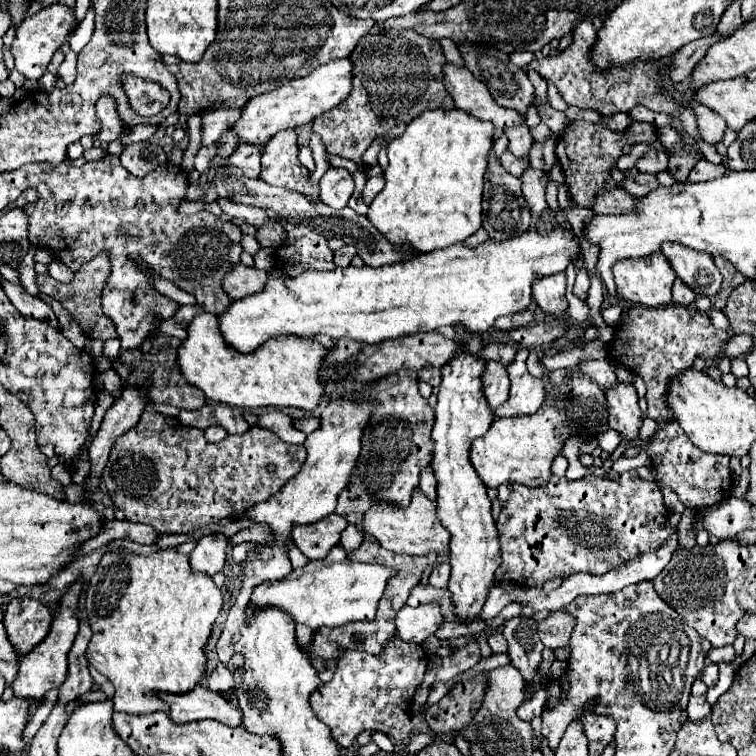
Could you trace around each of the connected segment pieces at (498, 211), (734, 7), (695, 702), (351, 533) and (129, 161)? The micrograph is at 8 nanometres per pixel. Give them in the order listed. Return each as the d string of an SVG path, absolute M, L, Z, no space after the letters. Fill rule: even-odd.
M490 153L488 159L488 171L486 171L486 185L484 185L484 215L482 215L482 227L488 231L490 239L496 243L502 243L506 239L512 239L514 235L522 235L524 231L530 231L532 227L532 215L528 205L522 199L520 191L520 179L510 175L502 169L498 157Z
M736 1L736 3L732 3L732 5L724 11L724 15L722 15L720 23L718 23L716 33L720 35L720 39L726 39L726 37L730 37L730 33L734 33L740 25L742 25L742 17L740 17L740 3Z
M690 697L690 703L688 703L688 721L702 721L710 715L710 705L706 701L706 697Z
M348 525L342 533L342 539L340 539L340 545L346 549L346 551L354 551L360 547L362 543L362 537L364 537L364 531L356 529L354 525Z
M140 141L140 143L132 143L128 145L122 155L120 155L122 167L136 175L136 177L144 177L150 171L154 171L156 167L160 167L162 163L168 161L164 149L160 145L148 143L148 141Z

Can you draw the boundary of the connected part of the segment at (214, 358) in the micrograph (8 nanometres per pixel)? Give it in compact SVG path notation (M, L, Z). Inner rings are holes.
M200 313L188 327L188 337L178 347L178 367L186 383L204 391L214 403L224 403L242 409L256 407L298 407L312 411L322 399L318 369L326 349L314 339L298 339L298 335L278 335L252 351L250 355L236 353L222 339L218 315Z

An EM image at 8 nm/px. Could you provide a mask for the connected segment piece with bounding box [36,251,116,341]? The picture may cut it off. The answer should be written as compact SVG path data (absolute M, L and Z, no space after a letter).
M100 251L100 253L96 255L96 259L88 261L88 263L74 275L74 279L72 279L70 283L60 283L60 281L52 279L50 275L38 275L38 277L36 277L36 283L38 283L38 289L40 289L42 293L58 299L58 301L66 307L66 311L74 315L74 319L80 323L80 327L82 327L82 331L84 331L86 335L90 335L90 337L94 337L94 339L106 341L106 339L116 337L116 327L114 327L112 319L104 315L102 305L100 305L102 289L104 289L104 285L106 285L106 279L110 277L110 267L112 267L112 265L110 265L108 251Z

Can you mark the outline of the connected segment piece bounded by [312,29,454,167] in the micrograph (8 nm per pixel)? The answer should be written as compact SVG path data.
M402 29L402 31L374 31L374 33L364 35L364 37L358 41L358 47L356 47L356 49L352 51L352 55L350 55L350 63L352 63L352 67L354 67L354 79L352 79L352 91L350 91L348 99L346 99L342 105L334 107L334 111L326 111L326 115L320 115L318 119L314 119L314 121L312 121L312 131L320 135L320 139L322 139L322 143L324 143L324 147L326 147L328 153L334 153L334 155L352 159L352 161L358 163L360 167L362 167L362 163L360 163L362 153L368 149L368 145L370 145L376 137L386 135L392 127L396 127L396 125L400 125L400 123L410 123L414 117L418 117L420 113L424 113L424 111L428 111L428 109L436 109L436 107L452 109L452 107L454 107L454 103L452 103L452 99L450 99L450 93L444 89L444 83L442 83L442 65L446 63L446 59L444 59L444 55L442 55L442 49L440 49L440 45L438 45L436 39L426 39L424 35L418 35L416 31L410 31L410 29Z

